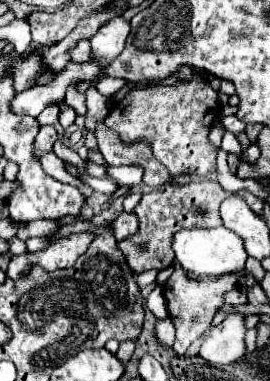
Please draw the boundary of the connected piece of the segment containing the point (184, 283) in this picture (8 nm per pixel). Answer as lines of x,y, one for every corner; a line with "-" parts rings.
177,270
169,282
165,284
165,300
167,300
167,310
171,316
171,322
175,326
175,344
173,350
181,356
193,340
197,340
211,324
215,312
225,304
223,294
237,288
239,278
237,276
219,276
213,280
191,280
185,276
183,270

